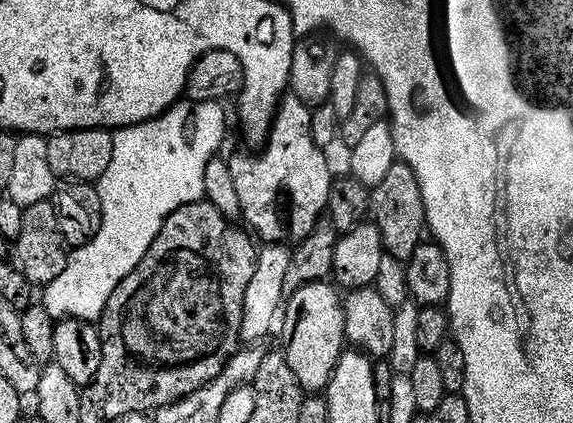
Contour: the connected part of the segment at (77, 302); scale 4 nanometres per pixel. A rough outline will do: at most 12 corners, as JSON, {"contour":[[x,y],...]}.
{"contour":[[186,99],[114,133],[102,226],[45,286],[53,319],[101,322],[226,141]]}

